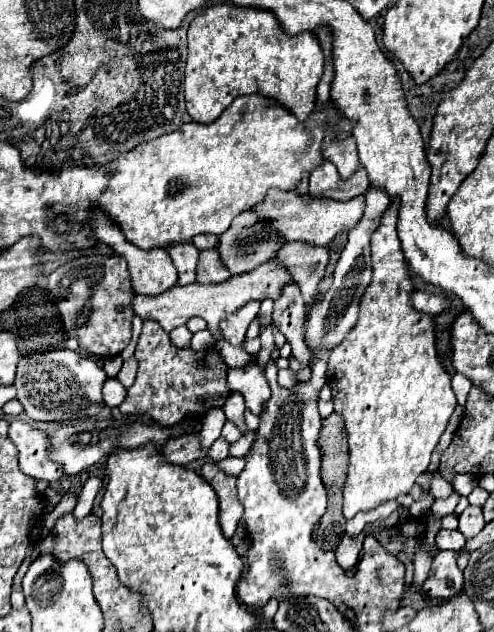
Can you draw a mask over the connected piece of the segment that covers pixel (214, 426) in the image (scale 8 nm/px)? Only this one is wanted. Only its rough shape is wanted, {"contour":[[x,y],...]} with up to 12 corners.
{"contour":[[211,408],[201,418],[199,440],[207,452],[221,436],[225,412]]}

